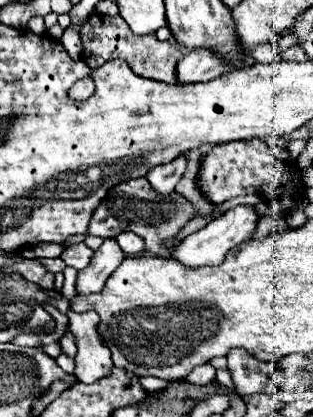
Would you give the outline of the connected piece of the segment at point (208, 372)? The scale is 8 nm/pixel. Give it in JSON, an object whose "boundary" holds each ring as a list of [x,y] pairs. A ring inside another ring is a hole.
{"boundary":[[[199,365],[187,377],[193,383],[209,383],[209,381],[215,379],[215,369],[211,365]]]}

